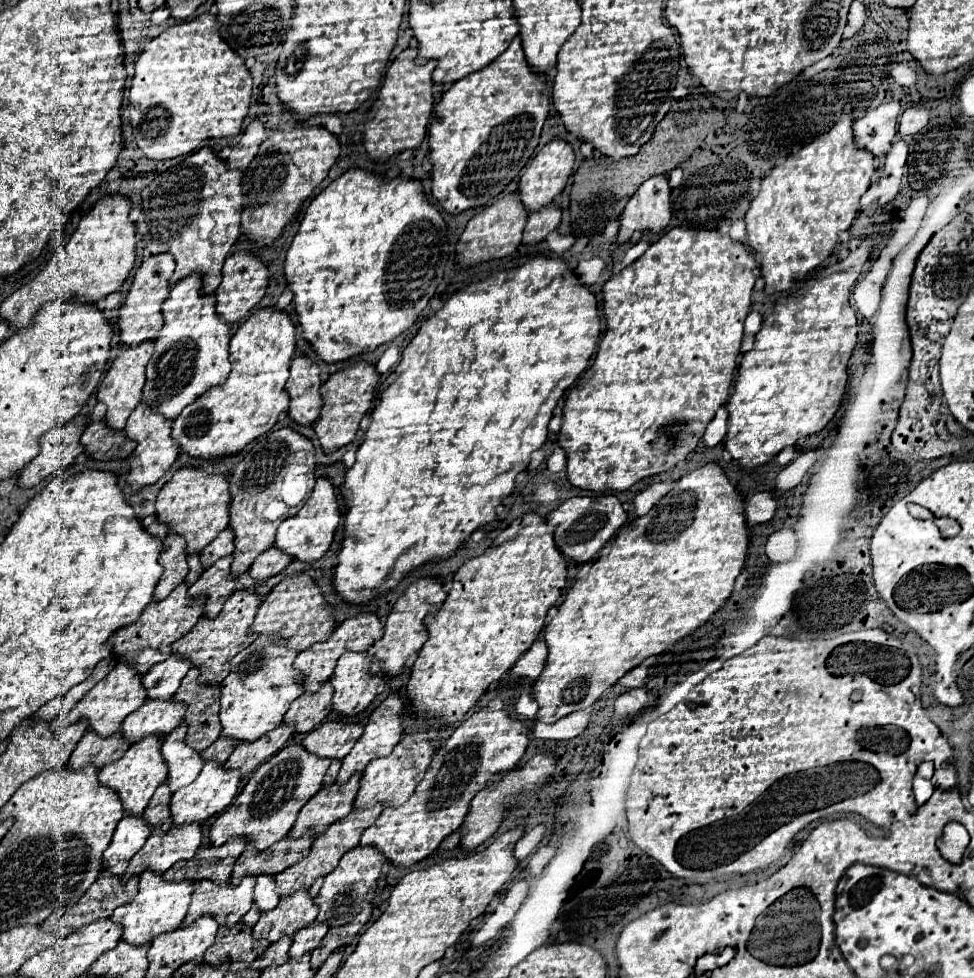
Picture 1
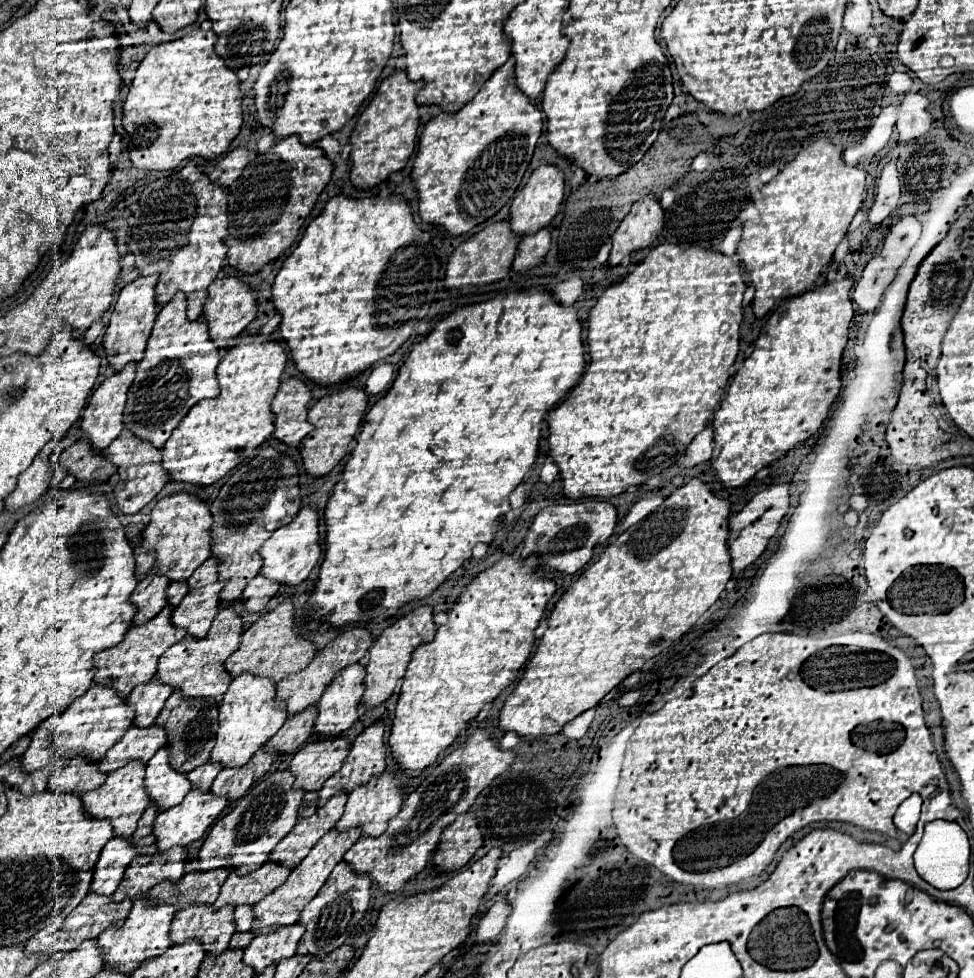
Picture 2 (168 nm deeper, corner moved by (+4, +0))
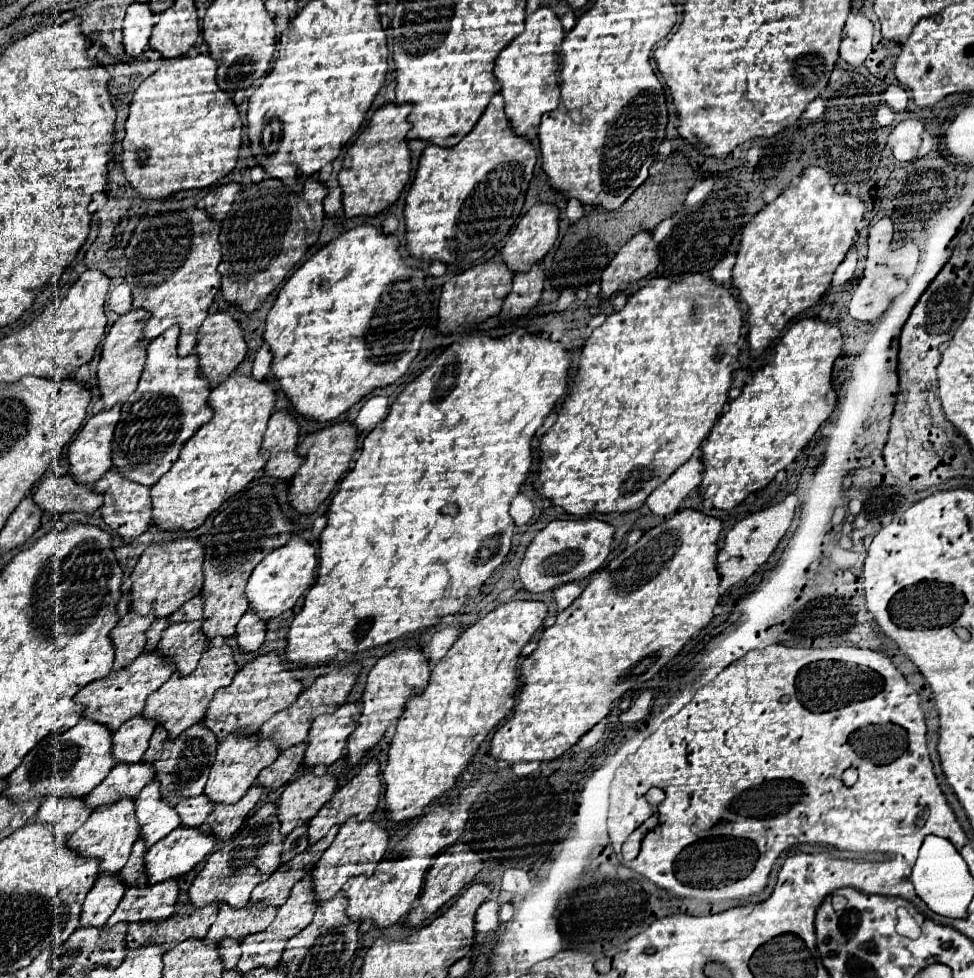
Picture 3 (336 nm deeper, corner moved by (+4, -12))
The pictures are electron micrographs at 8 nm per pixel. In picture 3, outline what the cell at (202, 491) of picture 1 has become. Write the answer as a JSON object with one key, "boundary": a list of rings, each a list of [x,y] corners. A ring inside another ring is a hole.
{"boundary":[[[178,540],[160,546],[150,544],[130,576],[130,610],[136,614],[152,614],[154,608],[156,618],[168,618],[170,614],[174,614],[182,604],[200,594],[204,580],[202,558],[204,548],[198,544],[198,540]]]}

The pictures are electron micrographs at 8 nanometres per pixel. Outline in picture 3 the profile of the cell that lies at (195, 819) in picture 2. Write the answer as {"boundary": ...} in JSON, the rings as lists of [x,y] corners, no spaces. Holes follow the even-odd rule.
{"boundary":[[[178,826],[168,838],[156,842],[156,846],[146,852],[144,866],[150,886],[188,874],[212,852],[214,844],[216,840],[212,834],[200,834],[198,828]]]}

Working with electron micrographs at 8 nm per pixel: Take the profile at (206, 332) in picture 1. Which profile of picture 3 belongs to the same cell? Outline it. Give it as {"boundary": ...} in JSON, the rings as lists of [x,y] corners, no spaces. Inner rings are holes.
{"boundary":[[[172,326],[172,330],[166,330],[160,338],[156,338],[148,344],[148,358],[144,364],[142,378],[138,382],[136,392],[128,398],[128,402],[122,404],[122,414],[120,414],[120,420],[116,424],[114,438],[112,438],[112,466],[118,468],[118,472],[124,478],[128,478],[136,484],[142,484],[142,486],[154,486],[178,460],[178,454],[180,454],[182,446],[186,444],[186,440],[192,438],[192,434],[198,428],[202,428],[206,422],[212,420],[212,408],[206,402],[208,394],[210,394],[210,386],[200,376],[198,358],[194,358],[194,354],[186,356],[186,358],[180,358],[176,354],[178,334],[180,334],[180,330],[176,330],[176,326]]]}

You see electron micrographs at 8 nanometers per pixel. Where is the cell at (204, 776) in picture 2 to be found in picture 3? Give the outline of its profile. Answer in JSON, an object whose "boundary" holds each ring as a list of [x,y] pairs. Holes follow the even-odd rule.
{"boundary":[[[200,794],[200,798],[188,798],[188,802],[180,802],[176,808],[176,814],[182,820],[182,826],[200,826],[208,814],[214,810],[214,806],[208,802],[208,798],[204,798]]]}

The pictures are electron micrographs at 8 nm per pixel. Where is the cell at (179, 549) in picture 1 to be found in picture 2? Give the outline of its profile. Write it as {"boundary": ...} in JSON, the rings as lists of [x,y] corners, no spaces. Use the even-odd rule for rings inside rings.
{"boundary":[[[152,570],[144,576],[144,580],[138,582],[136,590],[132,592],[132,602],[136,602],[138,606],[138,612],[132,624],[148,622],[148,618],[154,618],[154,614],[158,614],[166,606],[168,586],[170,586],[168,578]]]}

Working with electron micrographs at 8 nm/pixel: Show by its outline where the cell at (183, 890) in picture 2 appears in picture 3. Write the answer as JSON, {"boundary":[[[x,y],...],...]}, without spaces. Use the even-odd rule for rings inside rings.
{"boundary":[[[208,904],[200,910],[190,910],[190,914],[172,916],[156,926],[146,924],[128,924],[126,934],[126,948],[140,948],[144,944],[158,944],[158,946],[174,946],[188,938],[202,940],[208,928],[214,924],[218,914],[216,904]]]}

